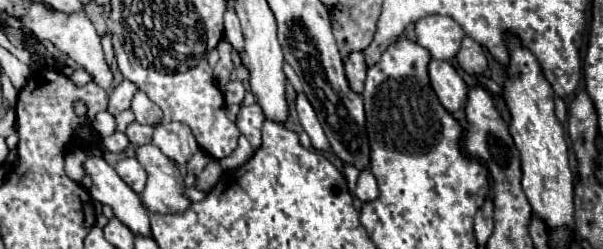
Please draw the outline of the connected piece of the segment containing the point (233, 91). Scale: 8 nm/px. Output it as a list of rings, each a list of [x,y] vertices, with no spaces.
[[[229,82],[223,88],[223,96],[225,96],[227,104],[241,104],[241,100],[245,96],[245,88],[243,88],[241,82]]]

